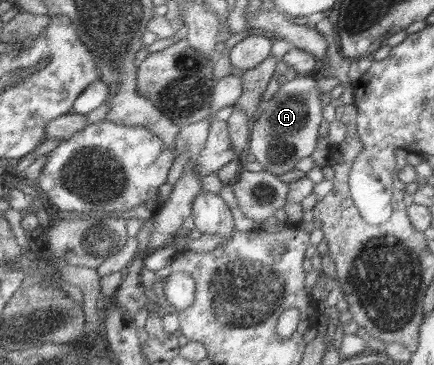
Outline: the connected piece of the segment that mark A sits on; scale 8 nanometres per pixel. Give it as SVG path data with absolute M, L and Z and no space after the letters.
M312 74L286 81L270 99L261 104L259 112L250 123L248 152L254 155L264 170L275 176L288 173L290 165L308 157L316 147L318 125L324 120L315 81Z

